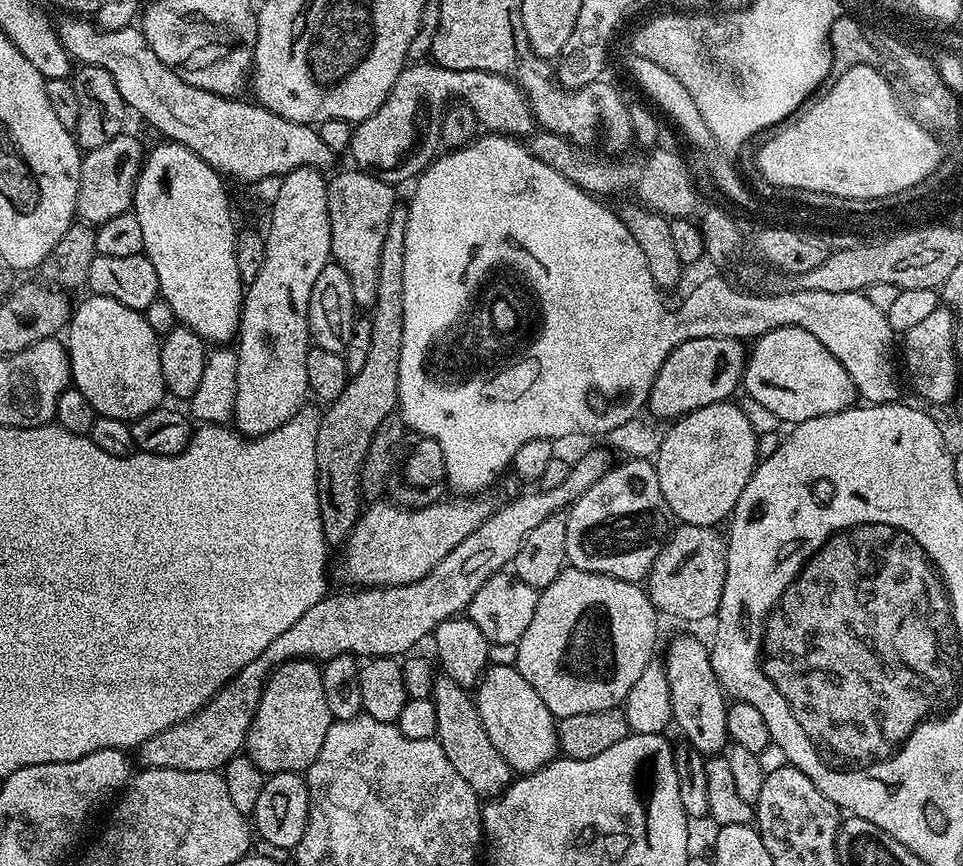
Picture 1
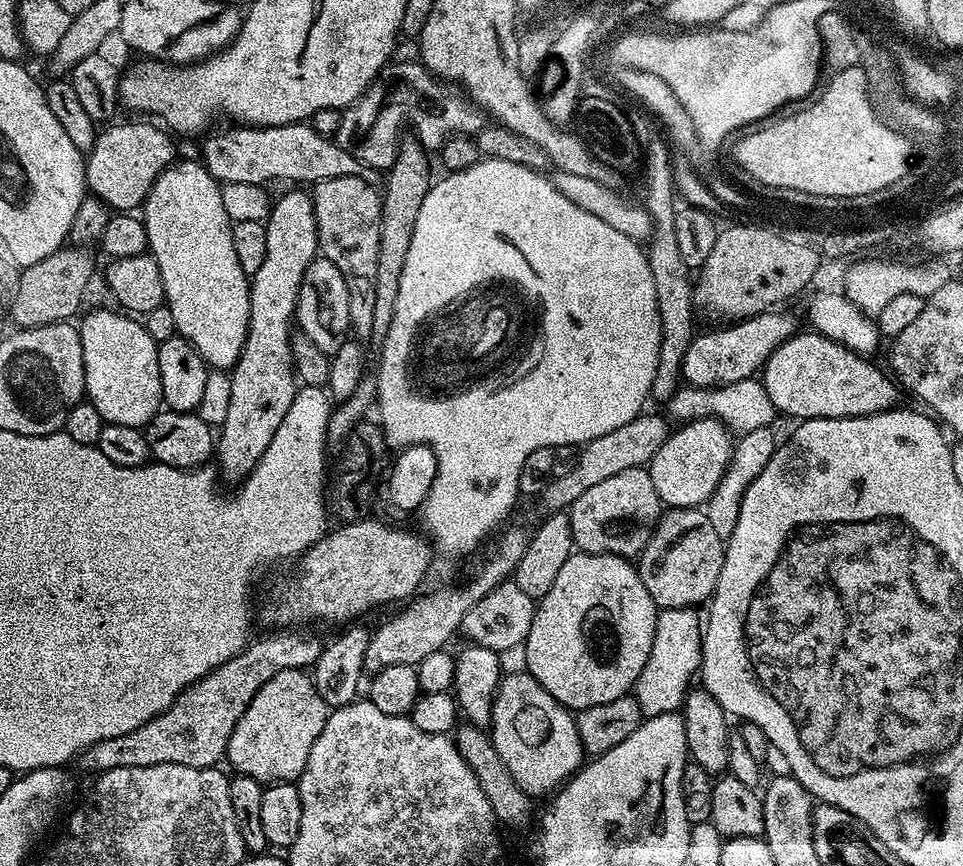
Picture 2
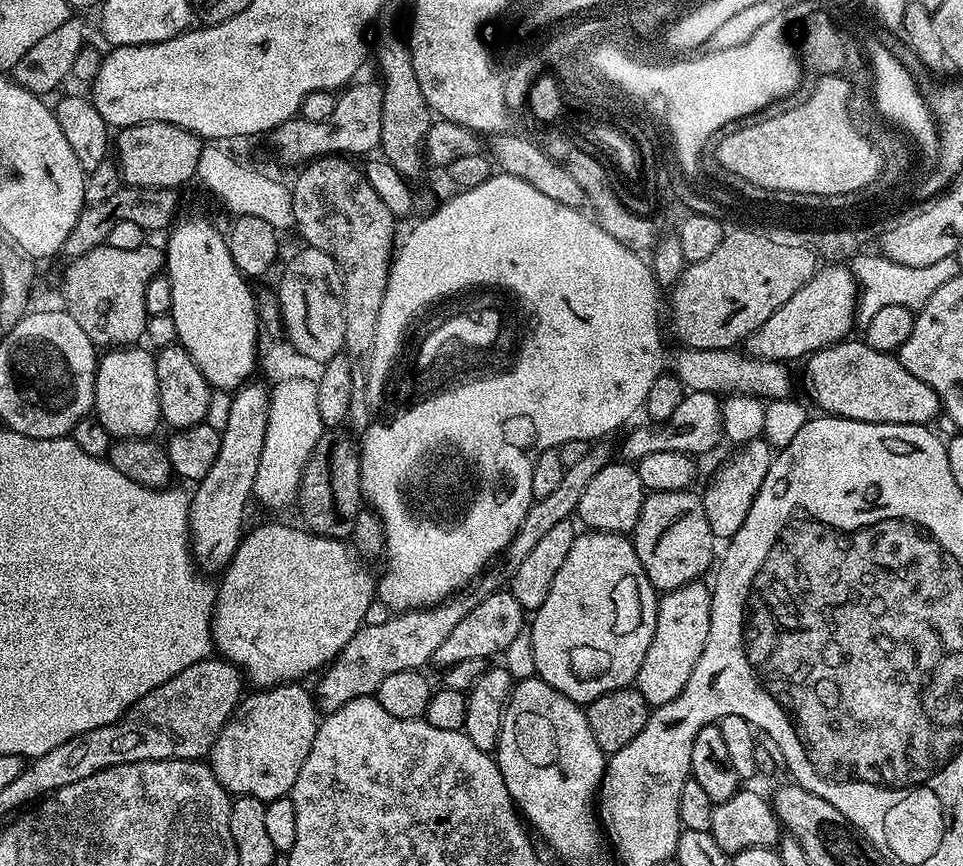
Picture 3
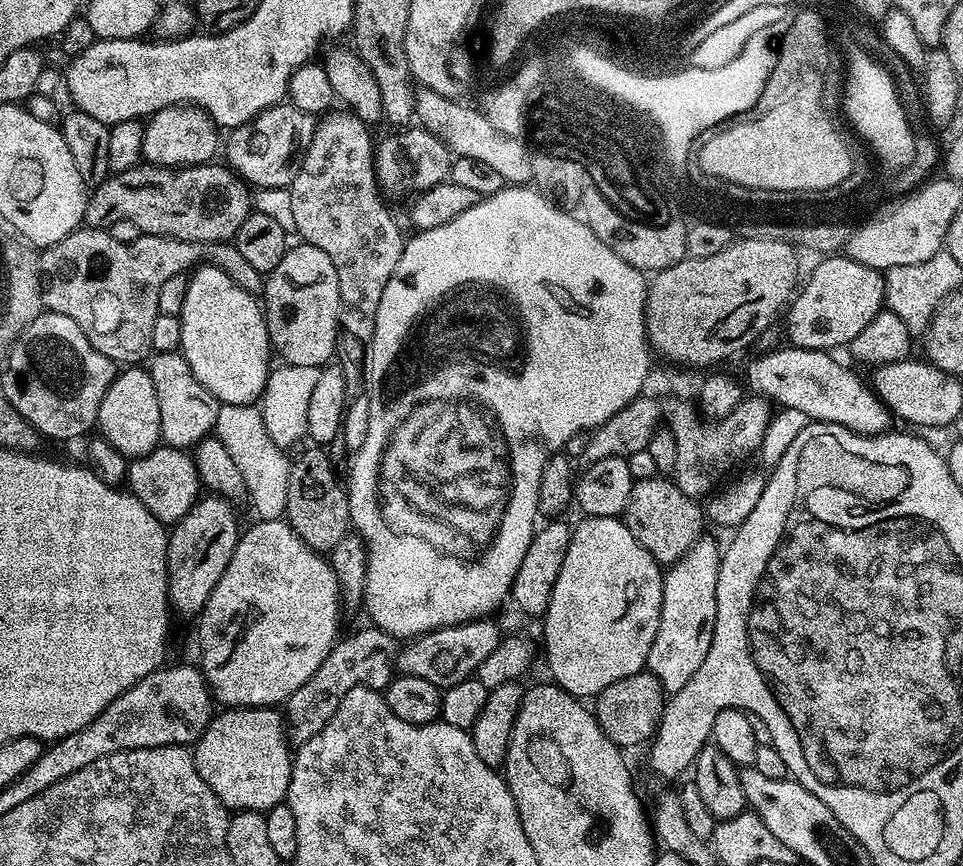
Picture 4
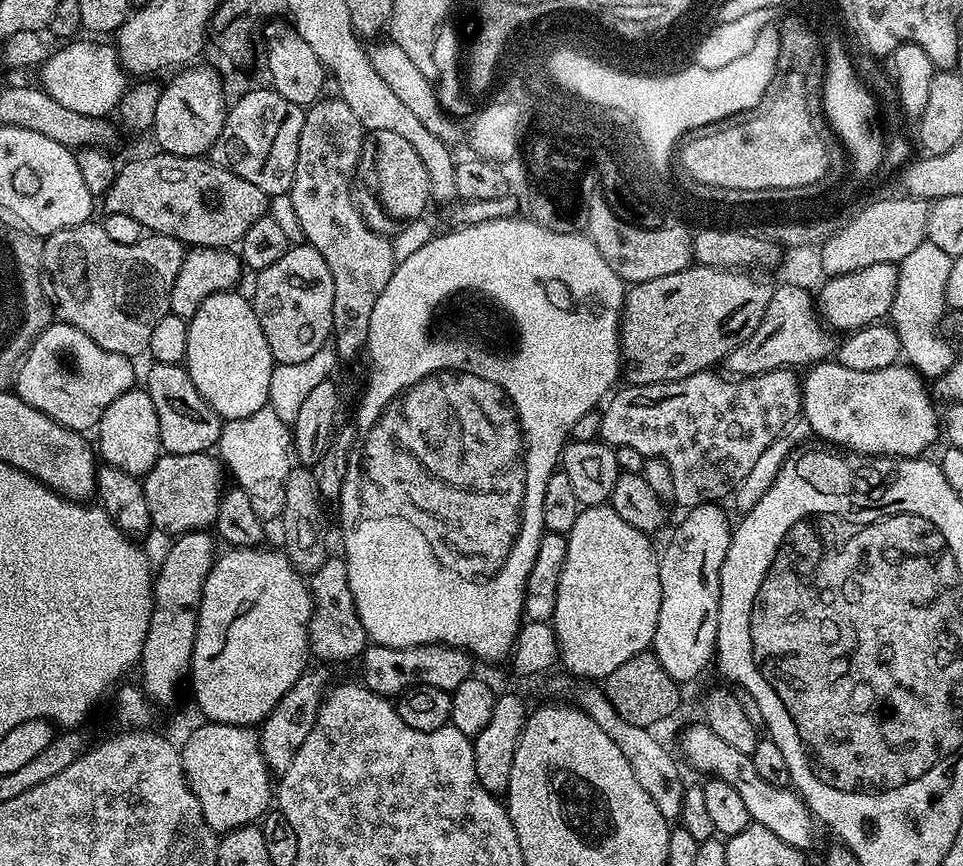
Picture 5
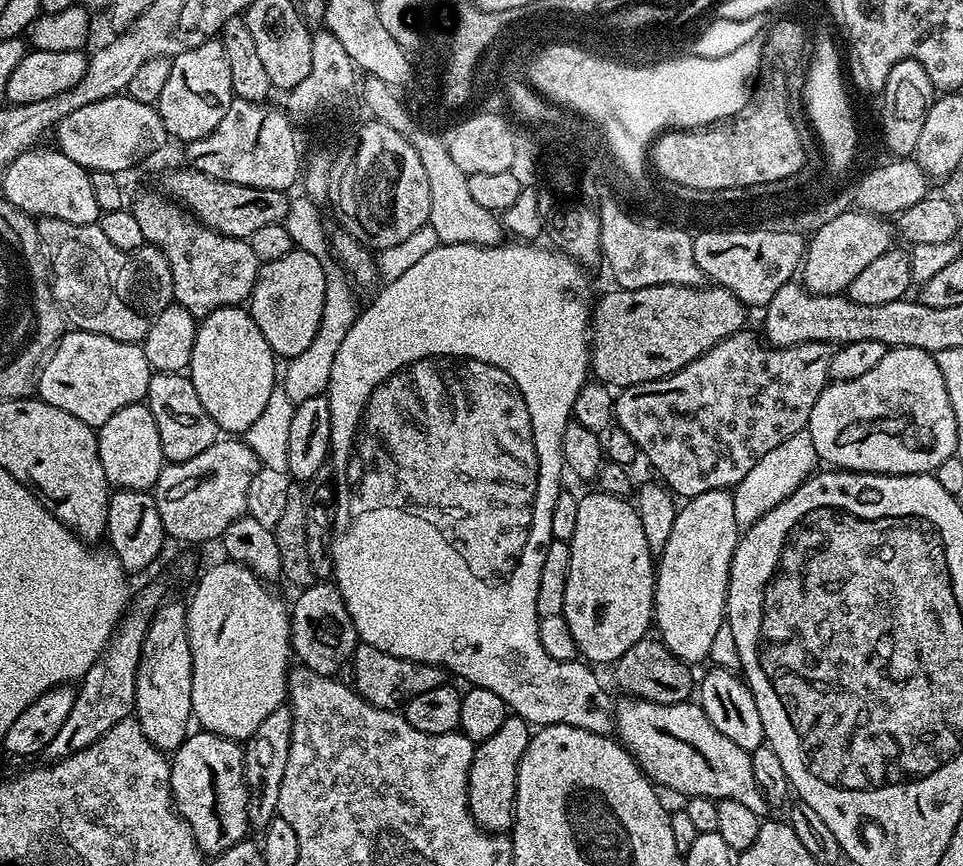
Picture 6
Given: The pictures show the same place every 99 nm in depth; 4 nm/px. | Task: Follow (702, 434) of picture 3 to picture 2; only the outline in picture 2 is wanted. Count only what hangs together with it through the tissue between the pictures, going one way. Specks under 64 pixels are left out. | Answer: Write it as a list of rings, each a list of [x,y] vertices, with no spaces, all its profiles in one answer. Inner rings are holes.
[[[663,415],[635,416],[626,426],[618,426],[618,430],[610,430],[610,434],[602,434],[602,438],[594,438],[589,444],[583,445],[578,454],[578,462],[574,462],[574,470],[570,474],[562,474],[552,479],[543,488],[538,497],[538,503],[545,513],[562,512],[571,509],[575,500],[582,498],[590,486],[598,486],[606,478],[619,474],[622,470],[643,468],[658,454],[662,442],[670,435],[669,421]]]

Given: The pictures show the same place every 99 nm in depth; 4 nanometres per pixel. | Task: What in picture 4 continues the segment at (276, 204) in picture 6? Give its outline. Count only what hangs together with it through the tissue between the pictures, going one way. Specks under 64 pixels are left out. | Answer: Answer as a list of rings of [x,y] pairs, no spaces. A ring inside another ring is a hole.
[[[141,162],[122,174],[109,175],[107,180],[95,185],[88,192],[84,207],[83,223],[89,228],[107,229],[114,222],[134,222],[146,236],[169,236],[193,244],[194,242],[235,241],[238,226],[254,211],[254,196],[249,185],[230,168],[220,162],[195,164],[189,168],[159,168],[156,164]]]

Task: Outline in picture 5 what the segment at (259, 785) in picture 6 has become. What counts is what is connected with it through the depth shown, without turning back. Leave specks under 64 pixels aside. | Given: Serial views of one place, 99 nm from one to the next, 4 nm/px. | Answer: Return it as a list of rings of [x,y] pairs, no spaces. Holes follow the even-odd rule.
[[[312,666],[303,672],[298,678],[298,682],[294,682],[294,686],[290,686],[290,690],[286,690],[286,694],[282,694],[278,706],[274,706],[274,710],[270,710],[270,714],[264,719],[263,724],[259,725],[262,758],[273,773],[282,774],[287,770],[290,762],[294,762],[294,754],[298,750],[298,746],[302,746],[302,742],[306,742],[306,734],[310,734],[310,730],[314,730],[314,722],[318,718],[320,704],[324,701],[330,688],[328,672],[324,669],[327,667],[316,667],[320,668]]]

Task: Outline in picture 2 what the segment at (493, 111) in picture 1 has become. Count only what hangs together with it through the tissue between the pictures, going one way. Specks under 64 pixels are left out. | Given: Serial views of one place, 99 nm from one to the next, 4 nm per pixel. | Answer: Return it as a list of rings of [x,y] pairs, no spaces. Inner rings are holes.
[[[419,62],[396,63],[389,63],[364,95],[340,112],[334,139],[342,150],[350,150],[366,166],[387,170],[396,157],[404,124],[416,131],[415,139],[432,154],[439,153],[445,140],[457,134],[475,134],[486,127],[485,113],[457,85],[441,80]]]

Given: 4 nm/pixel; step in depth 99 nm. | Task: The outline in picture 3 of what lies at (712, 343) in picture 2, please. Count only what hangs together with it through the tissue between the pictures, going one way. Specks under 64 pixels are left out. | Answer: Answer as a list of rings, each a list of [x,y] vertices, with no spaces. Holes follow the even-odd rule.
[[[840,262],[821,267],[794,294],[758,326],[758,330],[748,337],[746,352],[760,360],[779,360],[781,362],[803,361],[819,348],[839,344],[849,335],[848,332],[858,320],[858,285],[852,277],[851,267]]]

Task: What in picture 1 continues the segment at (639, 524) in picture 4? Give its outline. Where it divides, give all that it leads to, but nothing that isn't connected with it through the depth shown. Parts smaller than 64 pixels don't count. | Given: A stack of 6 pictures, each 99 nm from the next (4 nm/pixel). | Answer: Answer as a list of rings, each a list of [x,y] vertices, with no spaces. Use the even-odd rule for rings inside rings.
[[[693,524],[673,527],[667,540],[660,544],[658,558],[654,558],[652,569],[646,577],[646,591],[657,613],[677,616],[680,620],[708,620],[715,617],[722,602],[722,586],[726,586],[726,562],[728,546],[723,535],[715,527],[703,528]]]

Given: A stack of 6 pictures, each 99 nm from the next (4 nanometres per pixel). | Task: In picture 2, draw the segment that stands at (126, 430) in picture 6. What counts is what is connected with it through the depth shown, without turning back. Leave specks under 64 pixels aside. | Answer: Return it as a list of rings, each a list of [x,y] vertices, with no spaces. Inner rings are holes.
[[[108,308],[85,311],[84,321],[78,324],[86,370],[86,400],[102,414],[105,424],[143,429],[161,411],[164,403],[162,378],[158,374],[158,342],[150,338],[139,319],[115,311]]]

